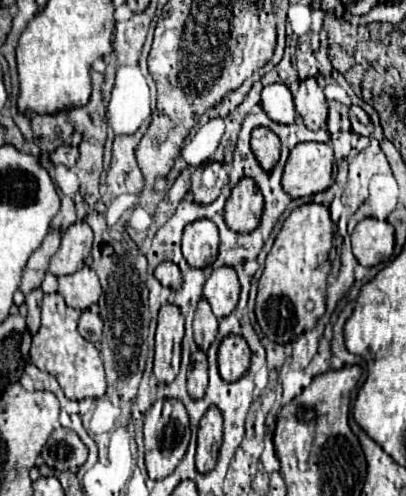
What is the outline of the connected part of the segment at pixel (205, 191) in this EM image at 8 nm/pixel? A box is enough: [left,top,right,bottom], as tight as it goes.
[190,162,228,204]

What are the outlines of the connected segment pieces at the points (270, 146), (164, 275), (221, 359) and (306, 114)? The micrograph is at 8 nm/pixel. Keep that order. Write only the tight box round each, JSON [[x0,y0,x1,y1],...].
[[250,128,280,170],[154,262,182,290],[218,336,250,382],[294,78,328,130]]

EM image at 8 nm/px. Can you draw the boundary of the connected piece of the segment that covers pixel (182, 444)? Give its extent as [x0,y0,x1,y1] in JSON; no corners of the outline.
[144,400,190,480]

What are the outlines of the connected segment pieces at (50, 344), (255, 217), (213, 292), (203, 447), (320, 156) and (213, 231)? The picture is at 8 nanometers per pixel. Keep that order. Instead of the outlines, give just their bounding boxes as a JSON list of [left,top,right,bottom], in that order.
[[30,292,106,400],[226,178,264,234],[204,268,240,318],[196,406,222,474],[282,142,334,198],[182,220,218,268]]

